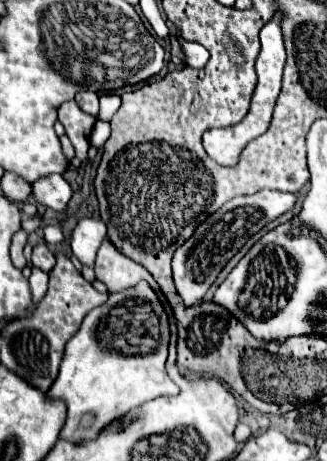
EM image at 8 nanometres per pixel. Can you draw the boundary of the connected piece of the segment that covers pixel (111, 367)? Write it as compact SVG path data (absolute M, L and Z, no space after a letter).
M93 309L81 323L81 329L65 345L65 355L59 367L59 375L47 395L61 399L67 407L67 419L59 433L61 439L79 445L95 441L101 431L113 421L121 419L133 407L139 407L163 393L175 393L173 381L165 373L167 345L169 345L169 321L163 317L163 333L155 341L151 353L139 353L139 357L123 357L119 349L107 349L99 341L99 325L103 325L103 309Z

